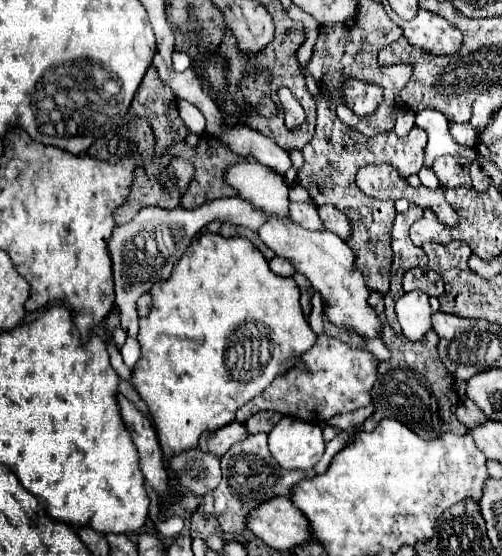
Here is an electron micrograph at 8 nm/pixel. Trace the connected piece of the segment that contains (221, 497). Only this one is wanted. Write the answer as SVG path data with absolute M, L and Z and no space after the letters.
M342 432L342 434L338 434L334 440L330 440L330 442L326 444L326 452L324 452L322 460L320 460L318 466L316 466L314 470L310 470L310 472L302 472L302 470L288 472L288 470L284 470L284 468L272 458L266 440L268 440L266 434L248 436L246 440L234 444L234 448L230 448L230 450L226 452L226 456L220 460L220 462L222 462L222 482L220 482L218 488L212 492L212 498L214 498L212 510L214 510L214 514L218 516L218 522L220 522L222 530L224 530L224 534L244 536L244 534L246 534L244 518L246 518L246 514L248 514L254 506L258 506L258 504L274 498L274 496L288 496L290 490L292 490L292 486L294 486L296 482L300 482L300 480L306 478L306 476L314 476L314 474L324 472L324 470L328 468L330 460L334 458L334 454L340 452L340 450L348 444L348 434Z

